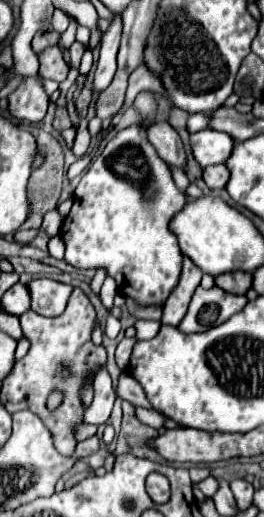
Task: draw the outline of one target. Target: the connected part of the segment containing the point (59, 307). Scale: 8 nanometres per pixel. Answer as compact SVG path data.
M42 277L28 283L30 295L32 295L32 311L54 317L64 311L64 305L68 303L68 297L72 295L72 285Z

